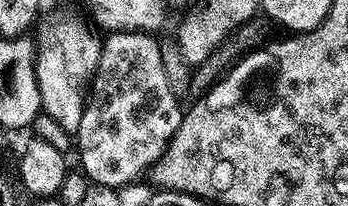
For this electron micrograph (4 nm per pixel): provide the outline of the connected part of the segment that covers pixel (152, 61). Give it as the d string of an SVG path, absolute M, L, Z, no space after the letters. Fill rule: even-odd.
M114 30L108 37L105 35L96 74L90 81L90 91L84 102L82 122L74 134L74 148L80 151L79 167L84 175L93 185L120 190L139 172L151 169L178 130L182 115L180 104L181 101L170 90L170 82L166 82L160 40L155 35L141 30Z

